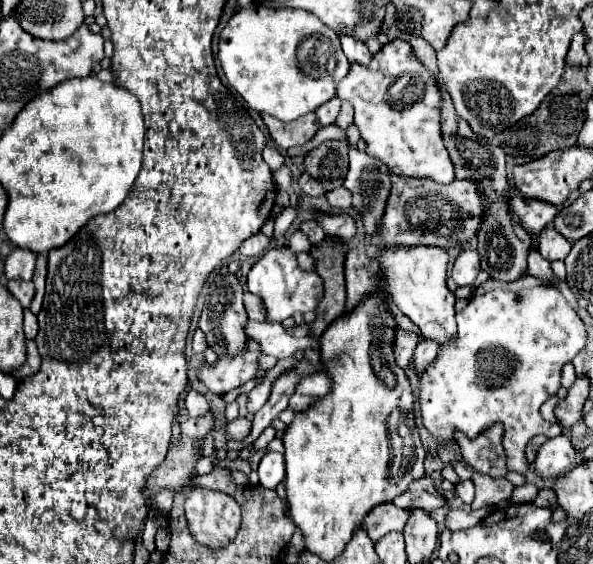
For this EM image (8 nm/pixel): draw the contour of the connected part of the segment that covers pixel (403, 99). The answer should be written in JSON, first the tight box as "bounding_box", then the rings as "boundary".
{"bounding_box":[336,40,456,184],"boundary":[[[392,40],[384,44],[368,64],[352,62],[348,76],[336,86],[336,96],[352,102],[354,124],[366,142],[366,154],[382,160],[390,174],[430,178],[438,184],[450,184],[456,178],[440,130],[440,84],[434,74],[418,62],[408,42]]]}

